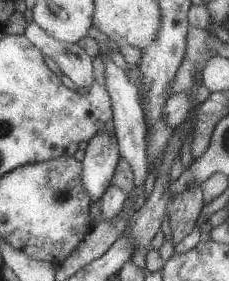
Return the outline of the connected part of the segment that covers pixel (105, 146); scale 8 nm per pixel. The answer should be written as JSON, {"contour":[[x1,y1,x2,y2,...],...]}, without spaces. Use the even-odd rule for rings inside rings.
{"contour":[[97,132,86,142,81,161,81,182,91,202,99,200,109,186,120,157,114,132]]}

